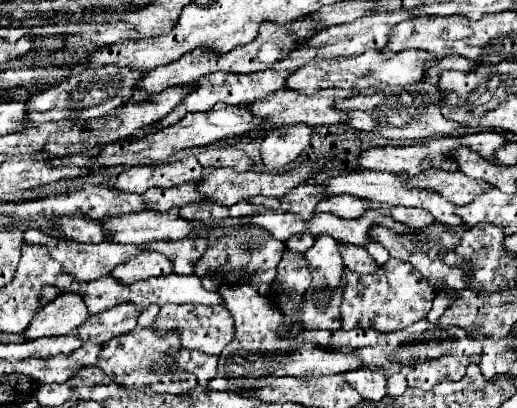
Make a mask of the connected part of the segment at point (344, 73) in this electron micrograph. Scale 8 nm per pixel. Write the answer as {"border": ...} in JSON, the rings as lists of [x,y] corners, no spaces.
{"border":[[[371,49],[371,51],[365,51],[363,55],[349,57],[349,59],[331,59],[331,61],[317,59],[313,63],[307,63],[305,67],[299,67],[295,75],[291,75],[285,81],[285,85],[287,89],[295,89],[303,95],[313,95],[315,91],[327,89],[327,87],[349,89],[349,91],[365,91],[365,89],[383,91],[391,85],[405,87],[423,79],[427,57],[429,55],[425,55],[425,51],[401,51],[393,59],[385,59],[379,51]]]}

